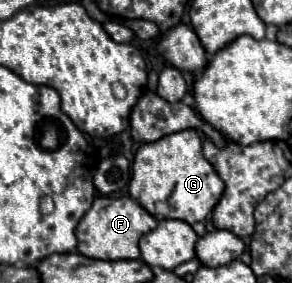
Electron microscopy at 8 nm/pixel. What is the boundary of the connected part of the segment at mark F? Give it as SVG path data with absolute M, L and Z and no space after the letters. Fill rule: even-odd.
M131 196L95 198L91 210L81 218L77 226L77 250L83 256L97 260L135 260L139 258L139 238L157 226L155 216L151 216L137 200Z

